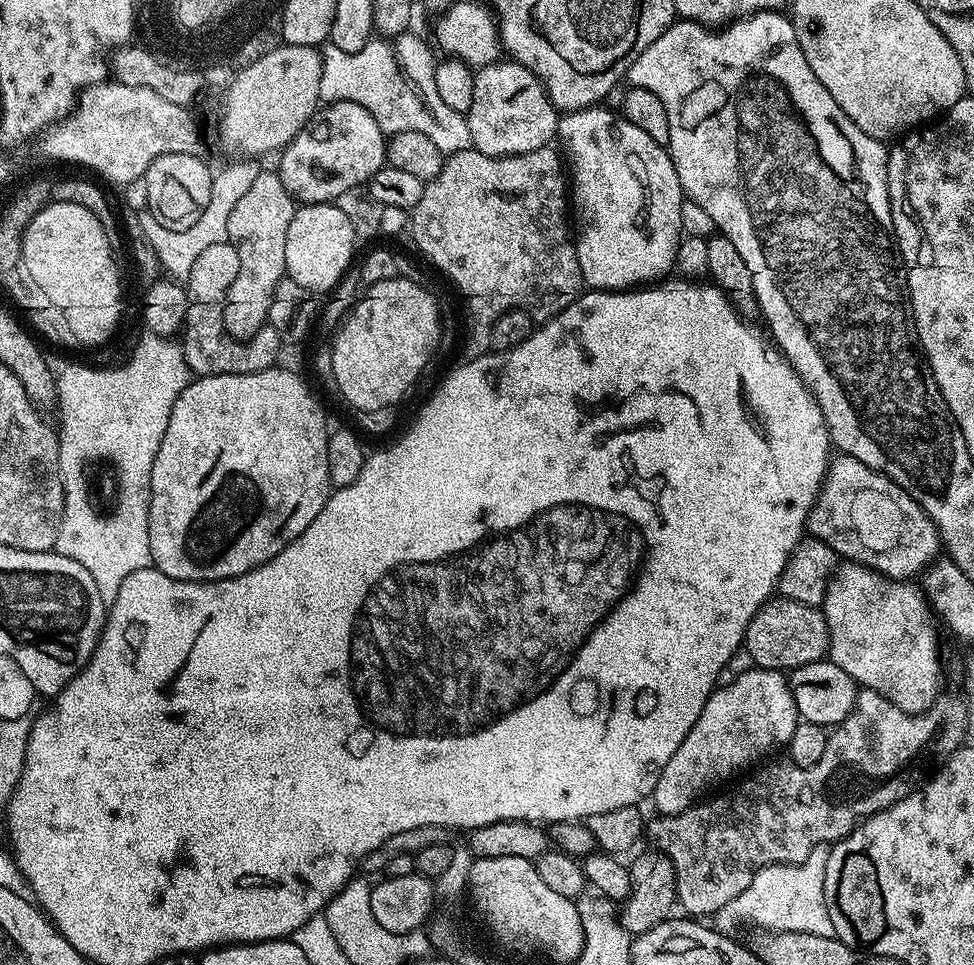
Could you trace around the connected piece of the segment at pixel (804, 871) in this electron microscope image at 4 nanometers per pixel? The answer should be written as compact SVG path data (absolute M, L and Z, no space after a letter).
M821 846L814 849L801 864L792 864L792 884L786 880L788 870L784 870L784 864L767 864L765 868L758 870L750 886L746 886L746 890L742 890L742 894L738 894L734 902L722 906L718 916L724 921L718 924L719 931L728 934L733 931L732 924L739 920L753 920L760 930L771 930L773 933L805 932L819 936L829 935L828 911L824 901L828 854L829 849Z

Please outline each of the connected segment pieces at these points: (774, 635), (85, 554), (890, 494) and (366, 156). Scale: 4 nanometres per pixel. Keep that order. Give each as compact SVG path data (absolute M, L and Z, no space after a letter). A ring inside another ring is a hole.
M770 598L750 618L750 626L746 626L743 651L750 654L753 665L777 670L791 670L798 666L806 666L810 662L818 662L828 656L828 627L824 621L824 613L820 608L811 608L802 602Z
M150 331L143 335L132 352L132 361L121 368L68 364L56 376L64 513L54 550L86 566L108 606L118 598L122 584L132 572L142 572L152 564L148 529L150 474L162 434L166 434L166 422L170 422L170 410L174 410L178 394L194 379L184 361L184 349L175 339ZM87 460L109 460L116 471L120 489L109 516L103 516L92 505L84 477Z
M840 454L837 457L829 463L820 496L808 515L807 535L826 542L826 546L835 550L837 557L853 564L864 564L891 580L911 581L919 577L942 552L942 541L932 519L922 510L922 506L918 506L918 502L914 502L914 498L910 498L910 494L906 494L906 490L902 490L902 486L895 484L888 476L870 470L870 466L858 462L858 458L853 456Z
M334 102L324 104L304 124L304 129L294 137L288 147L279 153L278 171L286 190L301 205L335 202L338 194L367 185L370 177L386 164L386 133L370 118L370 110L358 106L358 102Z

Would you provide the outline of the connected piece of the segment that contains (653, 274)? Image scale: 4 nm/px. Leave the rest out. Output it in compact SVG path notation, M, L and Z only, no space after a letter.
M608 106L563 113L556 125L556 134L567 163L568 160L572 163L570 200L574 212L580 215L580 236L578 232L574 243L582 278L589 289L618 292L659 282L675 269L676 251L682 239L680 211L686 197L667 147L654 142L654 138L638 130L623 114L615 116L604 107Z

